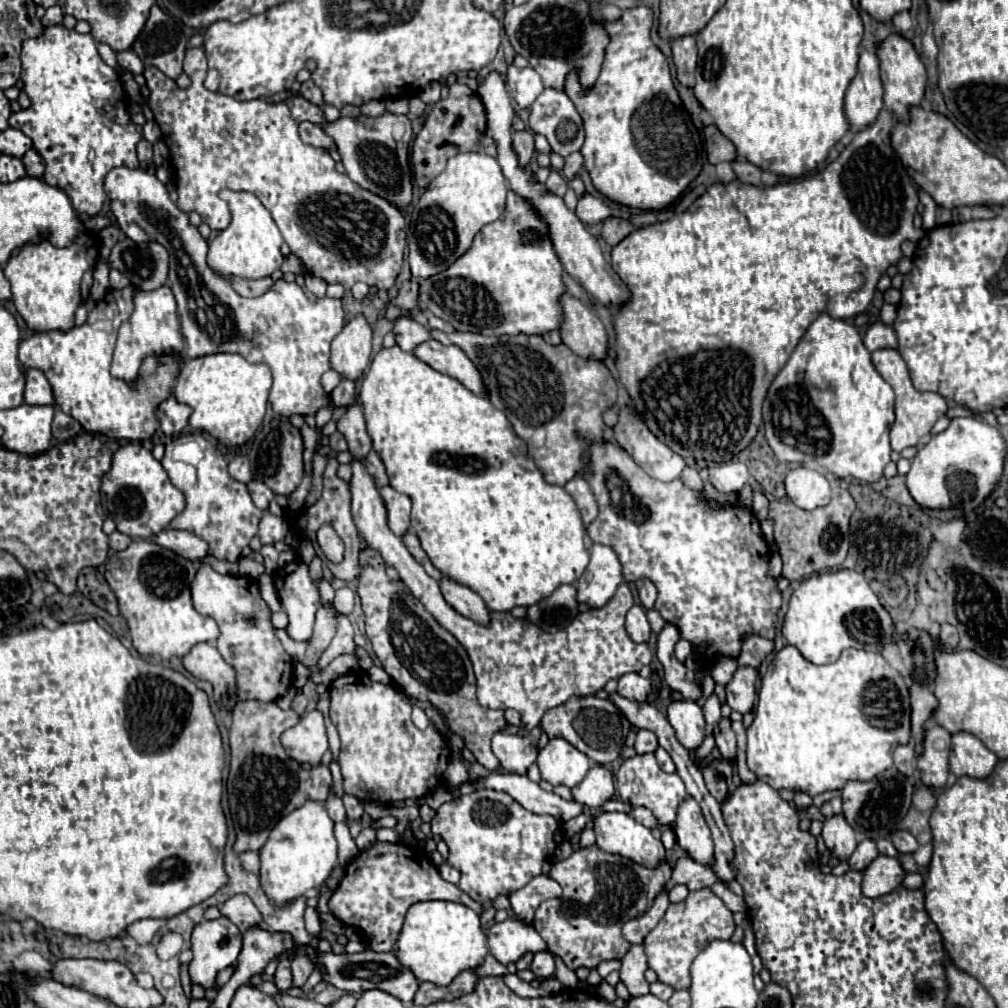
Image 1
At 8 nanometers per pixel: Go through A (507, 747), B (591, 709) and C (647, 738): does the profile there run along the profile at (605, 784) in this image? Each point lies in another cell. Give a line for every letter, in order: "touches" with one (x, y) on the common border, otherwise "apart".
A: apart
B: touches (600, 764)
C: apart

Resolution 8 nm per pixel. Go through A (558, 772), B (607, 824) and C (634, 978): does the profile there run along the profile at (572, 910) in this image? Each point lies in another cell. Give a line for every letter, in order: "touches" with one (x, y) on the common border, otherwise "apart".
A: apart
B: touches (625, 857)
C: touches (625, 953)

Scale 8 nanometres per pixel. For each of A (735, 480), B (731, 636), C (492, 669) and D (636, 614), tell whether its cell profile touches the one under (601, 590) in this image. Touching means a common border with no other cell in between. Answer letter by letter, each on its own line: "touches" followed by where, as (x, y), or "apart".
A: apart
B: touches (617, 557)
C: touches (608, 601)
D: apart

